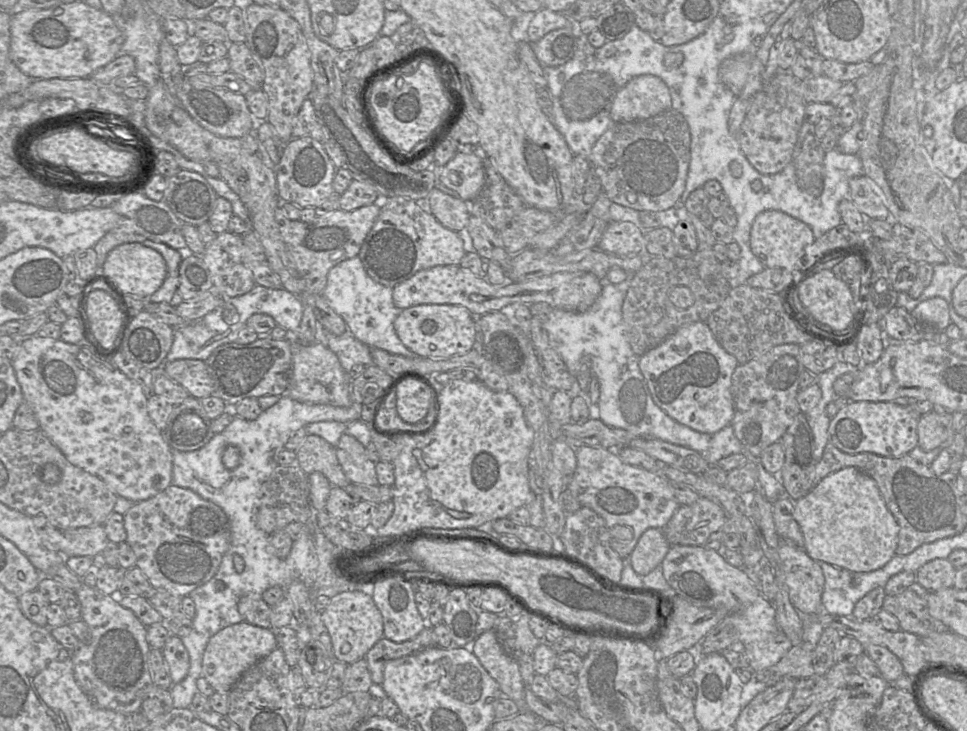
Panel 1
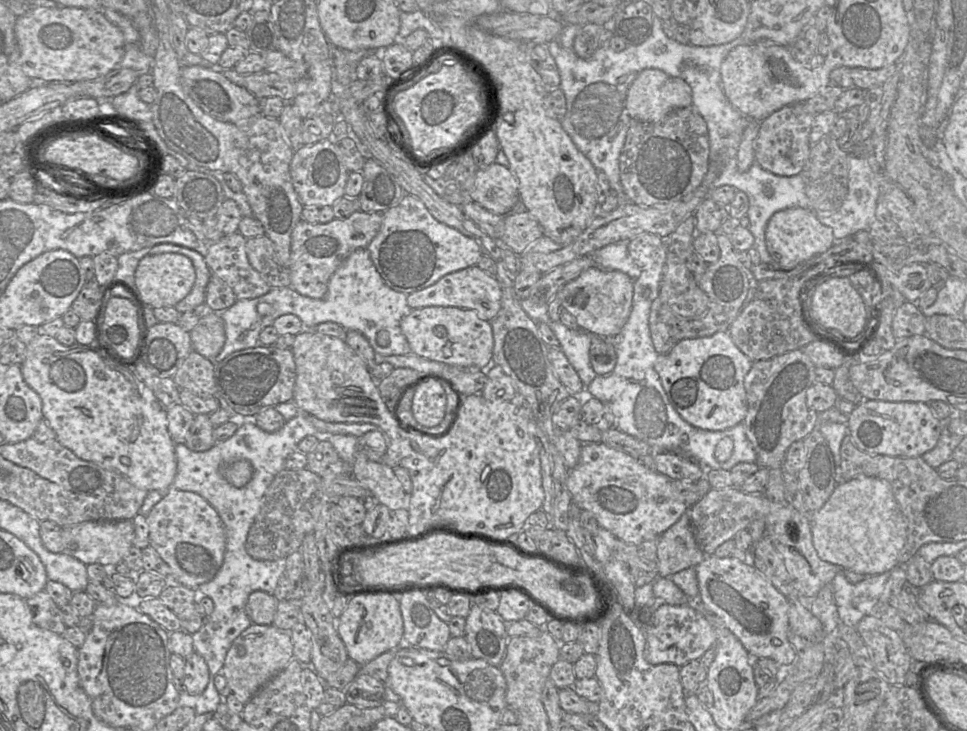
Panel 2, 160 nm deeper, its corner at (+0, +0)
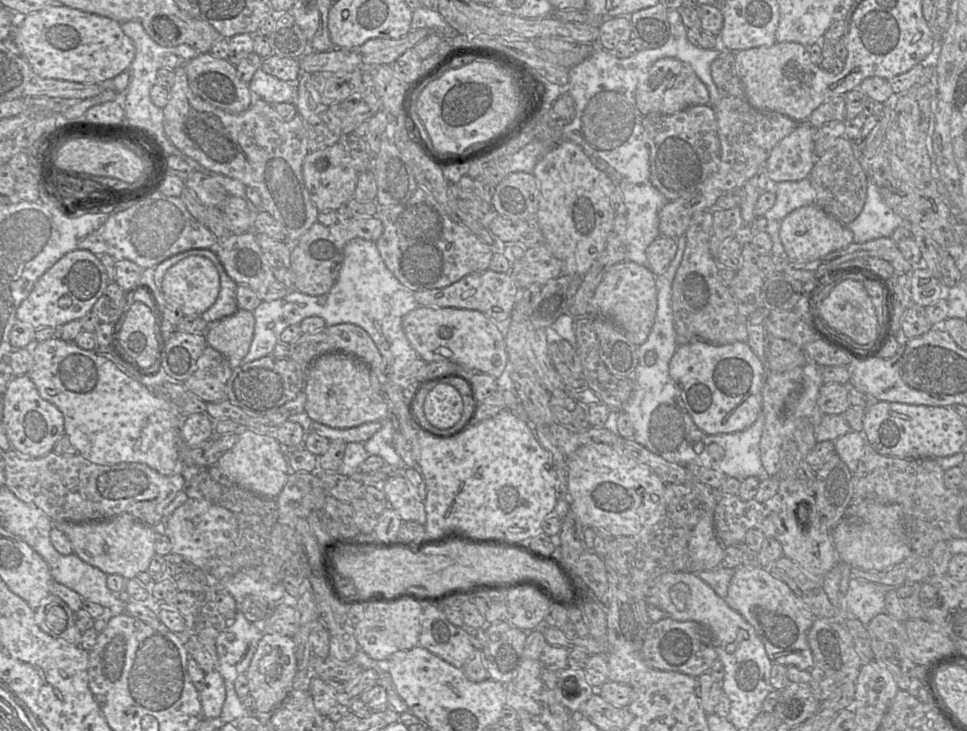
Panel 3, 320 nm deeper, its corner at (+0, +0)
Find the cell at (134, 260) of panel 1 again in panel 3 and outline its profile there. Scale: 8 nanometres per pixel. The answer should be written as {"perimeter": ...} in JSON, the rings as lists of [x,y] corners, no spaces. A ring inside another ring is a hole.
{"perimeter":[[[202,256],[186,257],[170,267],[162,280],[161,293],[167,305],[184,315],[201,315],[216,301],[220,291],[220,277],[211,260]]]}

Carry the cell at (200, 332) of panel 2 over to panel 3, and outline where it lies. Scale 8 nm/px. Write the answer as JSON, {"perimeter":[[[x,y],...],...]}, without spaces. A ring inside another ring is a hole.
{"perimeter":[[[239,309],[233,315],[209,324],[205,333],[207,345],[223,354],[233,369],[240,366],[253,339],[253,312]]]}

